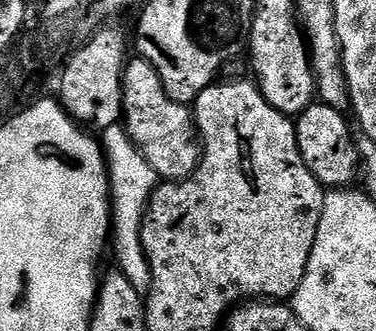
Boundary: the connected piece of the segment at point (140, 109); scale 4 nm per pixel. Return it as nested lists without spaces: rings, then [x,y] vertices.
[[[139,57],[129,58],[124,67],[124,117],[123,126],[128,128],[138,149],[154,165],[157,176],[164,181],[192,178],[198,169],[202,144],[198,138],[193,112],[185,104],[174,101],[158,77],[158,69],[150,61]]]

